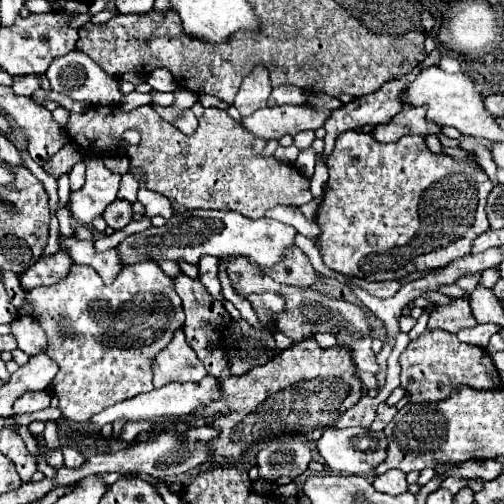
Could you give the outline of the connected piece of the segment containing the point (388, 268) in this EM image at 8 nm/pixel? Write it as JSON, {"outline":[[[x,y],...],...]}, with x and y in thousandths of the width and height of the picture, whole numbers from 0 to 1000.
{"outline":[[[675,266],[651,313],[655,357],[627,425],[635,433],[627,492],[643,524],[671,544],[722,556],[790,556],[821,536],[873,532],[929,504],[937,476],[972,452],[960,409],[968,381],[980,373],[968,349],[944,337],[937,321],[937,310],[933,321],[905,321],[885,306],[857,306],[837,270],[798,270],[790,282],[754,286],[734,266]]]}

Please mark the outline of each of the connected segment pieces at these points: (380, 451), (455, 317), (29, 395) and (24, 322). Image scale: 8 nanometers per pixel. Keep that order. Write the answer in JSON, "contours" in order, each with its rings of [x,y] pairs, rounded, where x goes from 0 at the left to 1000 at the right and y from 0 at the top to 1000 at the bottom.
{"contours":[[[[651,849],[627,877],[635,909],[679,940],[726,940],[742,933],[766,909],[766,865],[762,857],[734,857],[730,849]]],[[[909,591],[889,607],[865,607],[853,619],[853,635],[849,635],[849,651],[853,655],[889,655],[897,663],[905,663],[917,651],[937,651],[944,647],[944,635],[933,619],[929,595],[925,591]]],[[[52,778],[40,786],[28,802],[28,821],[48,821],[48,817],[71,817],[87,813],[99,806],[99,786],[91,778]]],[[[32,631],[20,647],[28,671],[36,675],[36,690],[48,694],[56,706],[91,694],[91,663],[67,631]]]]}

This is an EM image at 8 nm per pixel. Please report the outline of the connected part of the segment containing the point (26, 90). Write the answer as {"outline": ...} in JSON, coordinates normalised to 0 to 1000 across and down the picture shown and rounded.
{"outline":[[[28,151],[28,163],[24,163],[24,179],[32,187],[44,187],[44,190],[63,190],[63,183],[79,175],[75,167],[75,151]]]}

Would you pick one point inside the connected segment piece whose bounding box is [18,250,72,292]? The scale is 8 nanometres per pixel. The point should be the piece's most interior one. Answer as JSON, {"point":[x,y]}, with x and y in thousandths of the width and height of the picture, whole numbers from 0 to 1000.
{"point":[97,536]}

